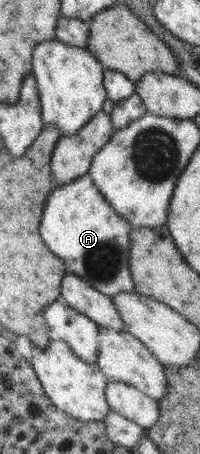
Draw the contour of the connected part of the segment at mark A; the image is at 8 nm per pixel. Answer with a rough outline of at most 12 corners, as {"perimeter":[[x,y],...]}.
{"perimeter":[[87,173],[41,215],[66,273],[107,296],[135,292],[133,227]]}

